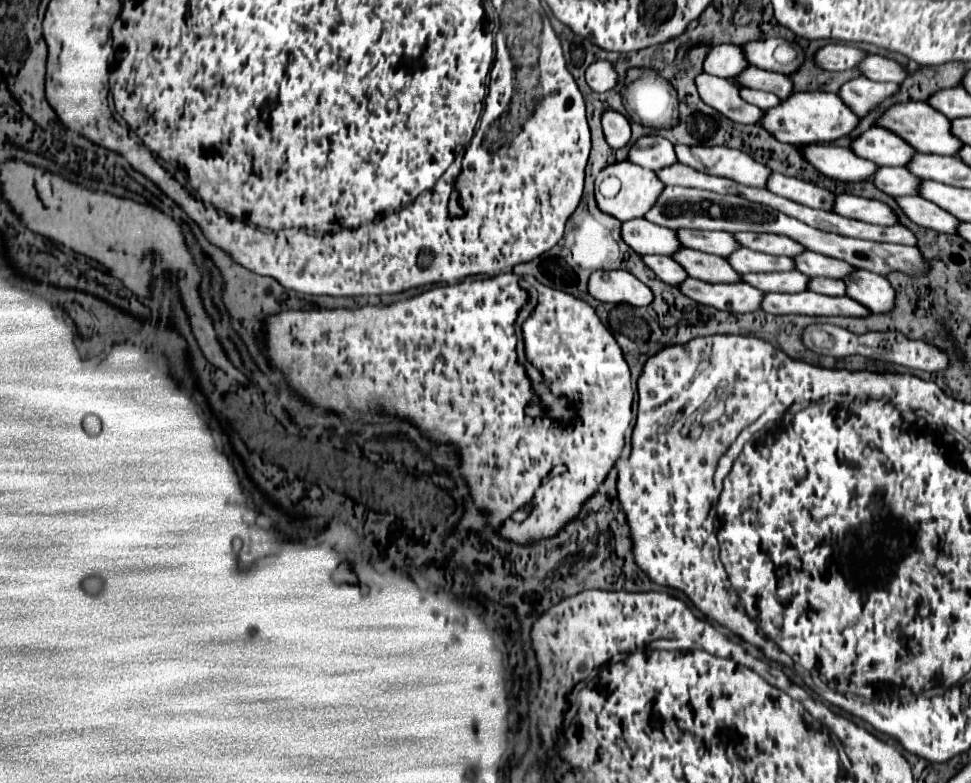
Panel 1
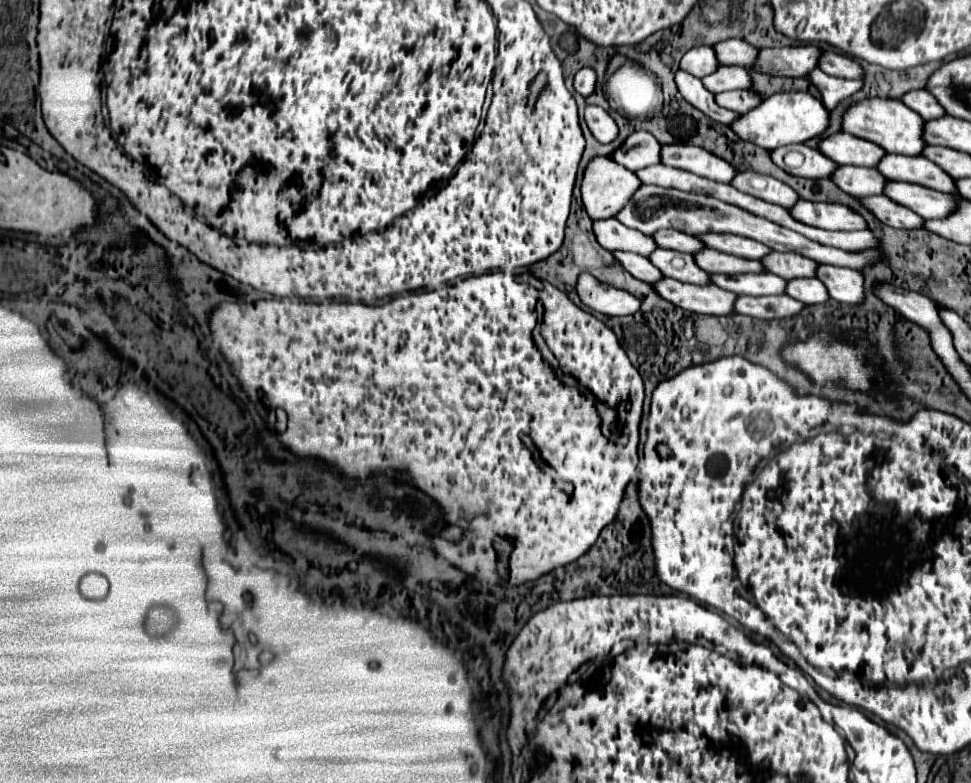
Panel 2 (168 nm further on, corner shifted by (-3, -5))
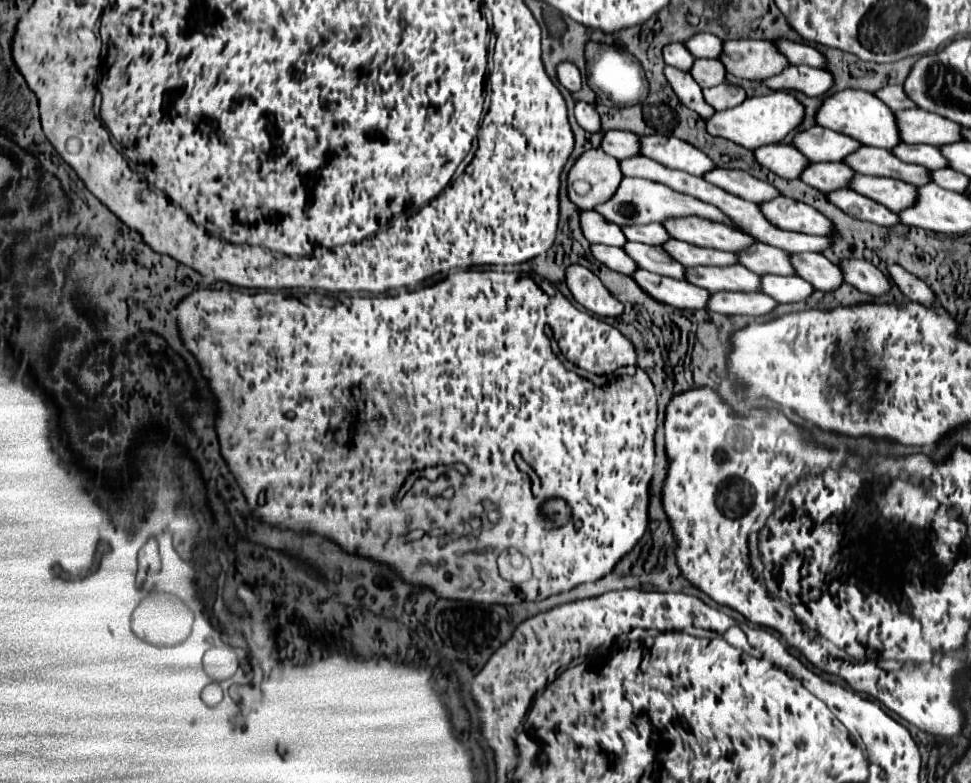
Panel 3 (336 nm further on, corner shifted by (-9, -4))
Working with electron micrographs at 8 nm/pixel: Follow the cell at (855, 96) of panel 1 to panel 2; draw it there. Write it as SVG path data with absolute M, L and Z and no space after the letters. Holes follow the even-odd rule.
M811 71L811 75L807 77L807 81L819 89L821 97L823 97L823 105L827 109L833 109L839 101L851 97L855 91L859 91L863 87L861 81L849 81L849 79L839 79L839 77L831 77L823 71Z

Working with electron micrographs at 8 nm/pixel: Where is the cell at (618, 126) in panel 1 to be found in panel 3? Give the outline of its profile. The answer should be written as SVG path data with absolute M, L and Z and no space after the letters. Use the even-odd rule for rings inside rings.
M577 102L575 118L587 132L601 132L601 116L597 110L587 102Z

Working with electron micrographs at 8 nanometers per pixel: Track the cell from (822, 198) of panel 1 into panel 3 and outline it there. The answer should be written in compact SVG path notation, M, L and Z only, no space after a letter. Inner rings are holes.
M719 168L719 170L713 170L709 174L703 176L707 182L713 182L715 186L721 186L723 190L729 190L731 194L737 194L739 198L745 198L749 202L769 202L777 196L781 196L781 192L765 182L765 180L759 180L759 178L753 178L751 174L743 172L743 170L725 170L725 168Z

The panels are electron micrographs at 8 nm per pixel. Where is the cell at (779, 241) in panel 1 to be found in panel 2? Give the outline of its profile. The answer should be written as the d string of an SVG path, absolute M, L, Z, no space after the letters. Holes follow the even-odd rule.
M711 233L711 235L695 235L695 237L703 237L703 243L707 243L707 247L711 249L717 249L721 253L731 253L737 257L745 257L745 259L761 259L763 255L771 253L767 245L741 237L741 235Z

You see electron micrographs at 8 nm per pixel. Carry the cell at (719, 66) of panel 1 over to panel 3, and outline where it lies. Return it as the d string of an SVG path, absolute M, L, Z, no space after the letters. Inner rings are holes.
M675 42L669 44L669 46L665 46L663 54L665 54L665 62L669 66L675 66L675 68L679 68L683 72L689 72L693 68L695 56L683 44L675 44Z

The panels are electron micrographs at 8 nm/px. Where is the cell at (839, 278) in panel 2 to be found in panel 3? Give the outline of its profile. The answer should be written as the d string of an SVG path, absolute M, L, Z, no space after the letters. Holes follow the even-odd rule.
M793 254L797 276L811 282L817 290L833 292L843 284L843 272L823 254Z

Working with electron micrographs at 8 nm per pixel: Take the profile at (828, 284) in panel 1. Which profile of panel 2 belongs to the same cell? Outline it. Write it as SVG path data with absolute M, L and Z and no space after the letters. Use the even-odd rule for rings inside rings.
M811 277L811 279L791 279L787 283L787 295L805 303L805 305L825 303L827 299L821 299L821 297L829 297L825 285L819 283L819 279L815 279L815 277Z

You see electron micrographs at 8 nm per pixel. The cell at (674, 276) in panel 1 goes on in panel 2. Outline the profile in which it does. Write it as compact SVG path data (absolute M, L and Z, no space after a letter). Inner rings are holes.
M613 251L613 257L621 263L623 269L627 269L627 273L631 273L639 281L655 283L655 281L659 281L663 277L659 273L659 269L655 269L655 265L651 265L651 261L647 257L627 253L627 251Z

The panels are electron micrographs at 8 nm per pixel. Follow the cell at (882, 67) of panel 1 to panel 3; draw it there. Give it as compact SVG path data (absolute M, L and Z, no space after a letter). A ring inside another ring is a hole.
M777 40L777 44L785 50L785 54L789 54L789 62L793 64L807 64L819 70L827 70L829 62L827 58L813 46L807 44L797 44L797 42L789 42L789 40Z

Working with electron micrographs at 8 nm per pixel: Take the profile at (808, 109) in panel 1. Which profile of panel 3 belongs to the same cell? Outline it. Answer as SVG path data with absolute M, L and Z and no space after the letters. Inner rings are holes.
M771 92L767 96L747 98L741 106L715 112L715 116L707 120L707 130L709 134L727 138L749 150L755 150L755 148L767 146L767 142L779 144L787 134L795 132L803 124L803 118L805 118L805 106L795 96L787 92Z

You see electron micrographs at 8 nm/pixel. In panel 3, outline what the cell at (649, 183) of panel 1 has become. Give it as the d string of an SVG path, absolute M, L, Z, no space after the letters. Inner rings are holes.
M587 150L569 172L569 198L581 210L593 210L613 198L621 180L623 172L617 158L603 150ZM575 182L589 182L589 192L577 194Z

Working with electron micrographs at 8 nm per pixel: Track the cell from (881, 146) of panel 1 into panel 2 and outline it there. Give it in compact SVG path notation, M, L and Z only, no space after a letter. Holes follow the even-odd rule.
M833 133L819 141L817 149L827 155L827 159L839 165L861 165L861 167L875 167L877 161L885 155L881 147L875 143L867 143L865 139L857 139L849 133Z

